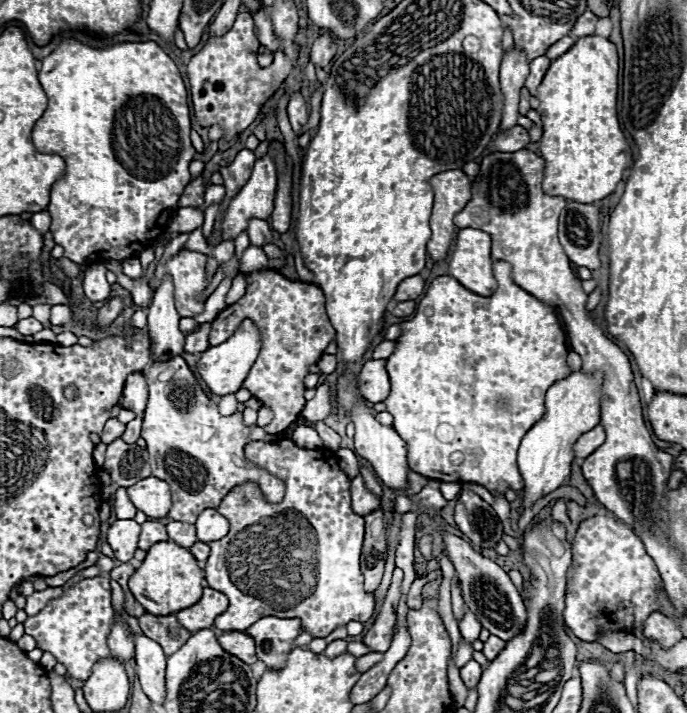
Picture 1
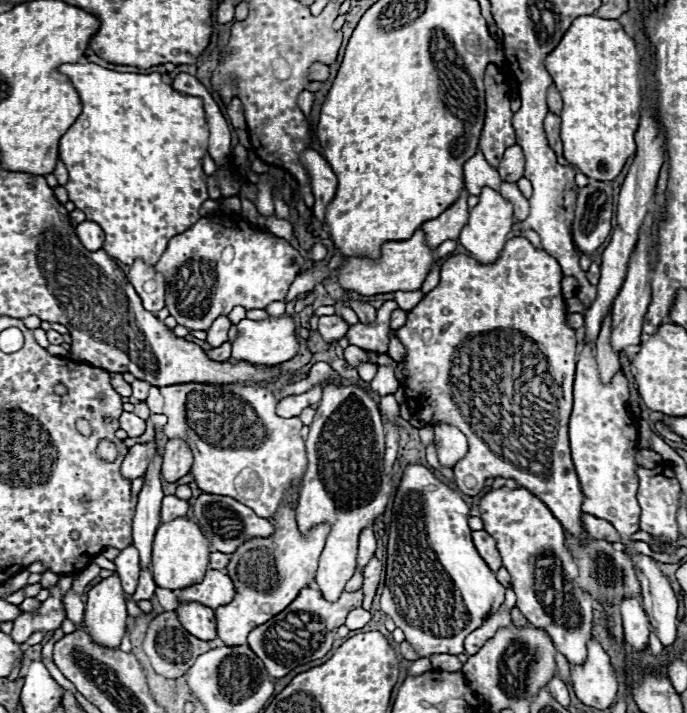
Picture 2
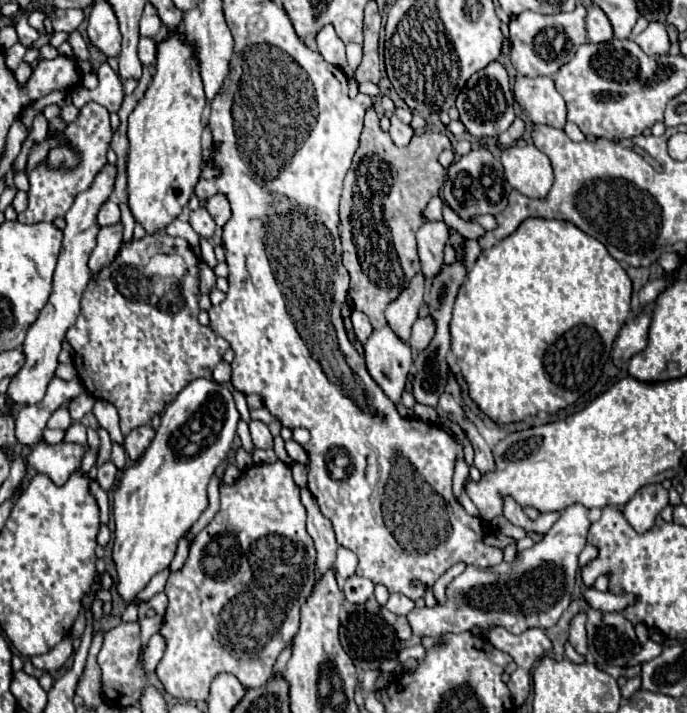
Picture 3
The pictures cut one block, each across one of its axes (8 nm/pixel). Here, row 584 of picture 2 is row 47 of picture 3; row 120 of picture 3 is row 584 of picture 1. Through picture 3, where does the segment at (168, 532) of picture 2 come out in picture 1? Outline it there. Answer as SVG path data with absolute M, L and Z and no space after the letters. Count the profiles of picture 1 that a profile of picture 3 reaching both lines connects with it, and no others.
M166 540L154 544L142 566L130 576L130 592L134 598L146 608L148 614L176 614L178 610L184 610L186 606L194 606L198 598L202 596L204 588L204 570L196 564L196 558L182 546Z

